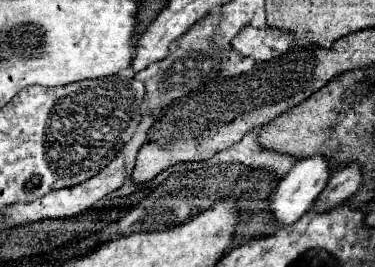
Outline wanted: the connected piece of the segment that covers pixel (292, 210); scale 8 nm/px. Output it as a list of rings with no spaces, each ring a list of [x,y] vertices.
[[[314,155],[314,157],[308,157],[308,159],[296,161],[296,165],[290,169],[290,173],[280,181],[280,185],[274,191],[272,201],[270,201],[270,211],[274,213],[276,221],[280,225],[290,225],[290,223],[298,221],[302,217],[302,213],[308,211],[314,205],[316,197],[324,191],[332,173],[334,173],[334,167],[324,155]]]

